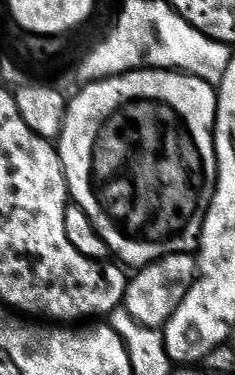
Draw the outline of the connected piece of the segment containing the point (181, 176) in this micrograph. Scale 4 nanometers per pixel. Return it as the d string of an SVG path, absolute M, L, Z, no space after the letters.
M143 68L136 72L126 72L123 76L113 76L107 80L95 80L93 82L87 83L86 88L78 97L71 99L69 101L67 110L66 110L66 121L62 127L62 134L58 137L56 141L56 147L58 150L58 157L62 163L62 169L66 175L66 185L70 191L70 199L73 203L76 203L80 206L80 210L84 210L84 214L88 214L88 218L92 218L92 226L96 226L96 230L100 234L100 238L104 238L104 242L108 242L111 253L123 265L131 264L131 269L141 270L146 267L148 264L155 264L157 260L163 260L166 256L171 256L172 254L180 254L181 252L193 253L197 249L199 239L202 235L202 227L204 226L204 218L208 214L210 209L210 203L214 197L214 187L218 184L218 155L214 149L214 123L218 117L218 94L215 88L215 85L204 82L198 76L191 76L185 72L175 72L173 70L163 70L160 68Z

